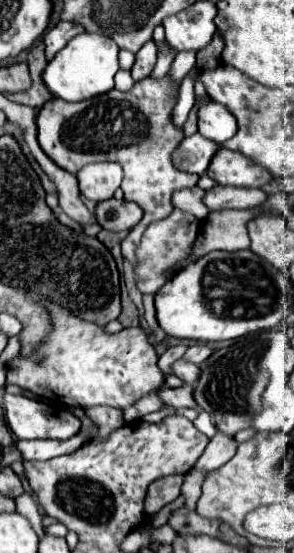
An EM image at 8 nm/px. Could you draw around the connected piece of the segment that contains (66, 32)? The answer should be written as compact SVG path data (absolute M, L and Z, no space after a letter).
M60 21L54 29L50 29L44 35L44 45L46 45L46 57L52 61L54 55L76 35L80 35L84 31L82 25L78 23L70 23L70 21Z

